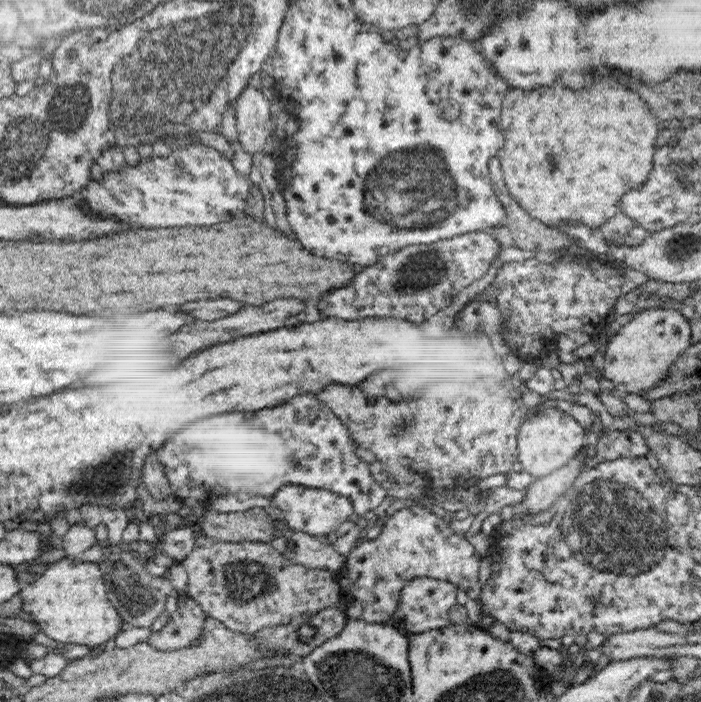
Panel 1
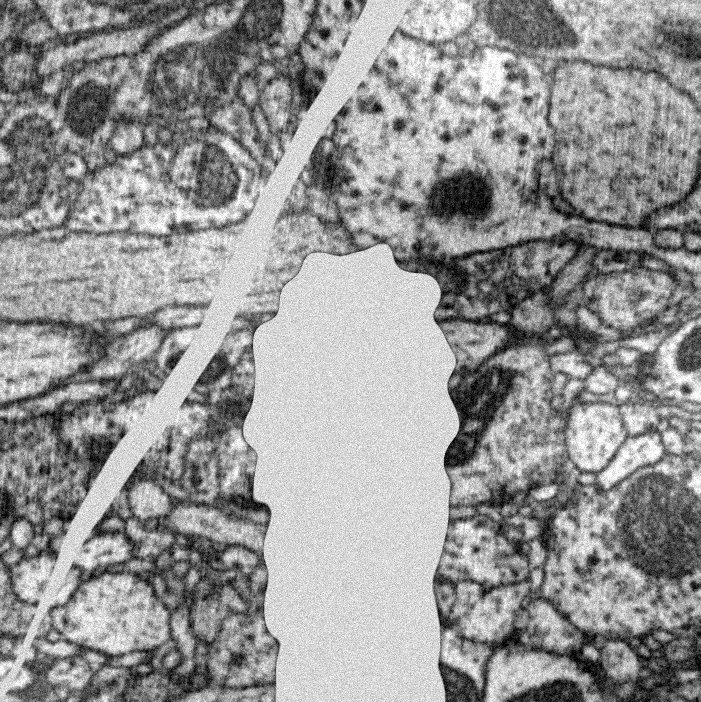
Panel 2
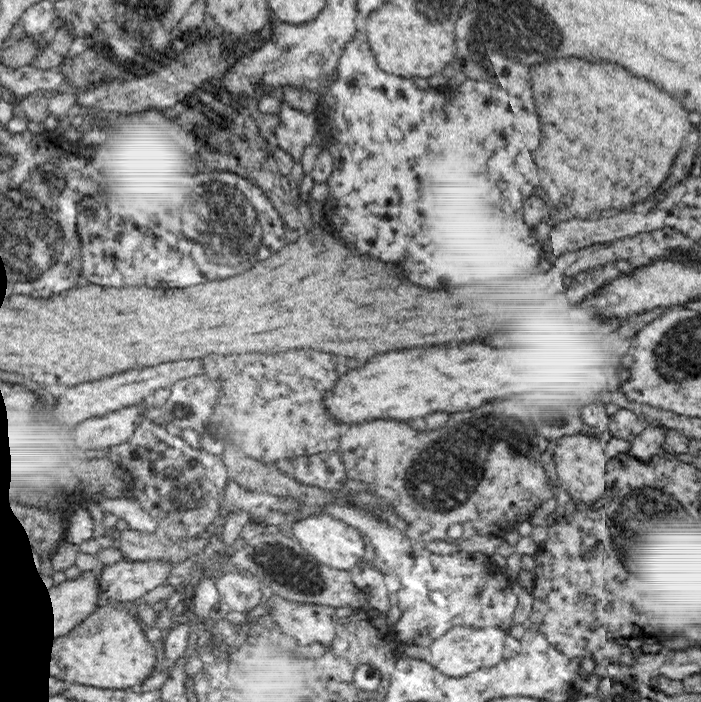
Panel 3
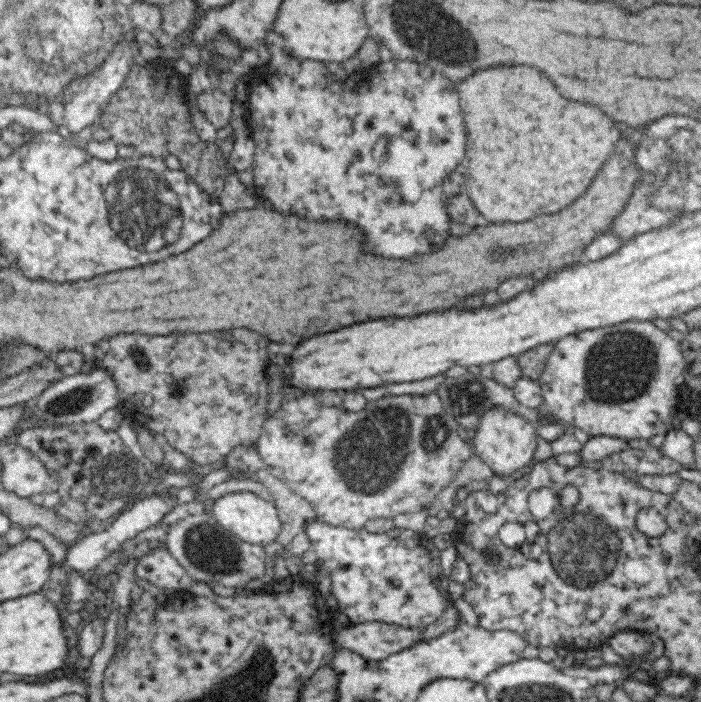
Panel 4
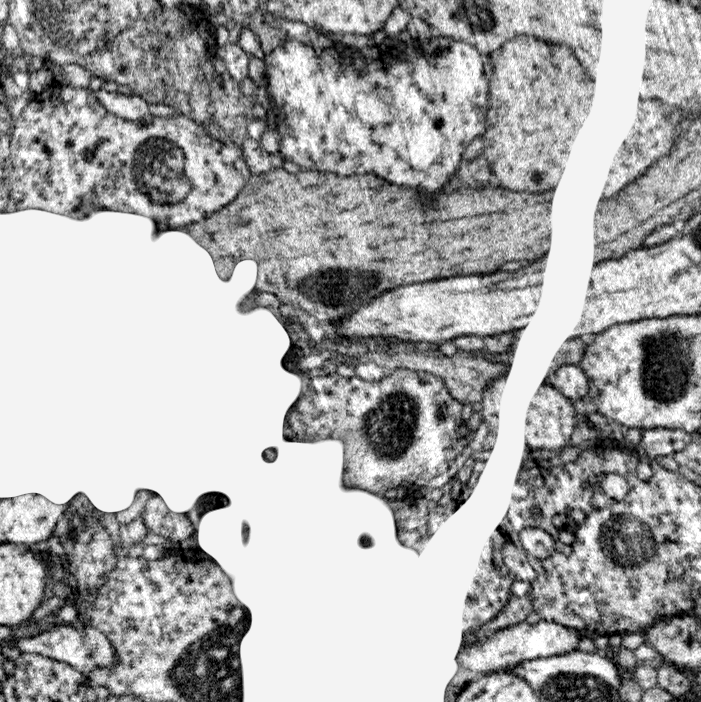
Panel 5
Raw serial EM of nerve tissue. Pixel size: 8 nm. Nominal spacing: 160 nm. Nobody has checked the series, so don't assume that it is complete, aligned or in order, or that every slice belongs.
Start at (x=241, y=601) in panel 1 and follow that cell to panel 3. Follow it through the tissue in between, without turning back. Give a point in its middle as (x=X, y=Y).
(x=307, y=625)

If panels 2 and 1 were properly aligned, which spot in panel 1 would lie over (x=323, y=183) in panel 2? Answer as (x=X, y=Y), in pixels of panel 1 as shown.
(x=278, y=174)

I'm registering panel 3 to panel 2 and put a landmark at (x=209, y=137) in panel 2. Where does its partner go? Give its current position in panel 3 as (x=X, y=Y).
(x=225, y=185)

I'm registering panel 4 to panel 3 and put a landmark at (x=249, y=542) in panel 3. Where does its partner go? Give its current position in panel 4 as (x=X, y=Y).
(x=177, y=526)

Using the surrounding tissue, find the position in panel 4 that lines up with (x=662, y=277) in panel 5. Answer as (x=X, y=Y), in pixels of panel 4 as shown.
(x=610, y=287)

